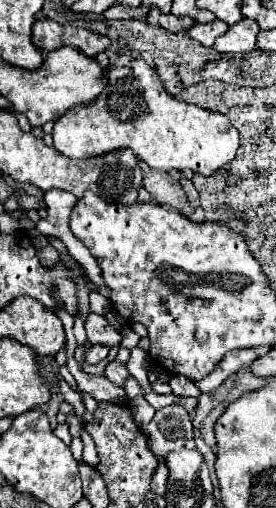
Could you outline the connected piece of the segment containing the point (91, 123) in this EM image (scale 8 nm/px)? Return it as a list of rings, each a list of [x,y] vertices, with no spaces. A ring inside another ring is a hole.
[[[134,60],[130,66],[112,66],[106,70],[104,78],[106,78],[106,88],[92,104],[76,106],[54,122],[52,138],[54,138],[54,148],[60,154],[68,158],[94,158],[114,150],[130,148],[138,156],[138,160],[146,162],[154,170],[170,172],[170,170],[188,168],[202,176],[212,176],[212,172],[226,166],[236,156],[238,132],[236,128],[230,126],[230,120],[220,112],[210,112],[176,100],[170,92],[166,92],[162,80],[156,76],[154,68],[146,66],[146,62]]]

